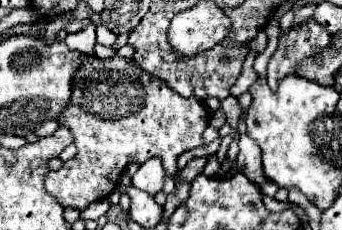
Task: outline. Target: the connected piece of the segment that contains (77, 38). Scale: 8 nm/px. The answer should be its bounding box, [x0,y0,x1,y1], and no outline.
[64,25,96,53]

